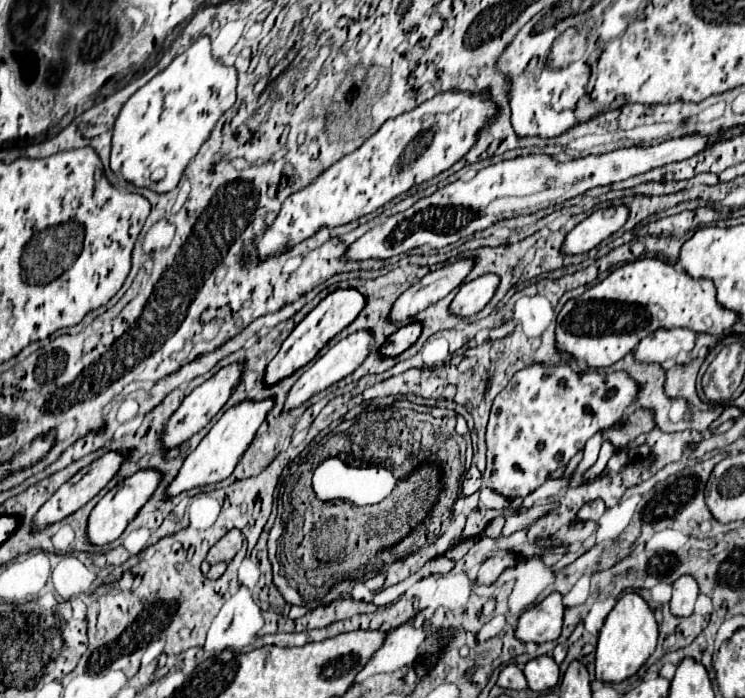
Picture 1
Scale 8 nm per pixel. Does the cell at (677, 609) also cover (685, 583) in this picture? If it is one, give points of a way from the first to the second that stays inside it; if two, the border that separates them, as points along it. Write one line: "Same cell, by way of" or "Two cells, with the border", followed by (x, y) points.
Same cell, by way of (679, 596)

